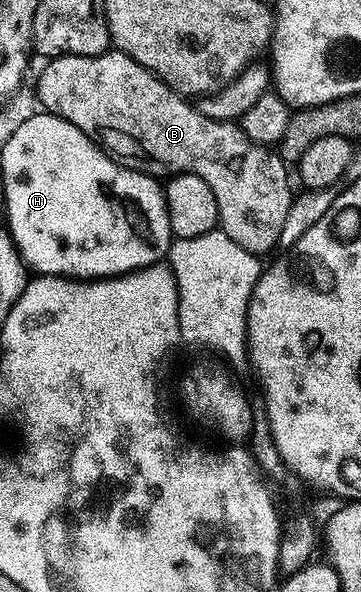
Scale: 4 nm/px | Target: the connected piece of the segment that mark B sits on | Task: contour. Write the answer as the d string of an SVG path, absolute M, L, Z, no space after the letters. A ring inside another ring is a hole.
M109 49L100 55L57 55L45 63L48 64L41 69L40 80L36 83L36 95L47 114L62 117L70 121L70 125L82 129L86 137L93 139L124 167L153 177L202 177L202 181L210 185L214 201L218 201L219 230L226 232L242 249L264 257L272 246L280 243L294 190L290 187L289 168L275 150L250 141L235 122L206 117L193 104L191 107L185 96L167 87L153 71L147 71L121 51Z

